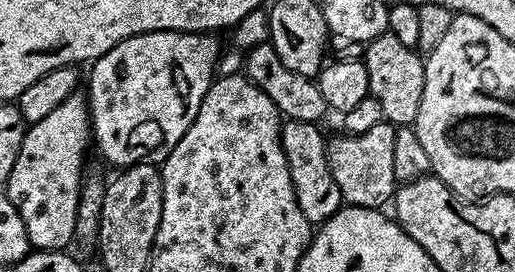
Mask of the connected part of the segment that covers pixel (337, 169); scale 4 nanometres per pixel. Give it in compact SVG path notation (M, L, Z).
M384 122L373 126L373 130L331 136L327 142L327 161L333 174L333 182L341 189L344 205L352 208L377 208L392 203L397 191L393 174L393 138L396 125Z

